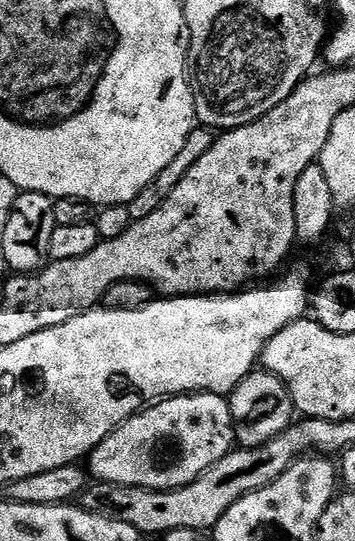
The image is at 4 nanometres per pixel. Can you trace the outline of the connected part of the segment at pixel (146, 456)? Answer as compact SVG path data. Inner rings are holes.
M189 393L161 399L135 413L129 421L123 421L97 449L92 450L86 461L86 469L97 482L106 485L142 487L165 493L194 483L233 449L232 416L227 400L219 393Z

